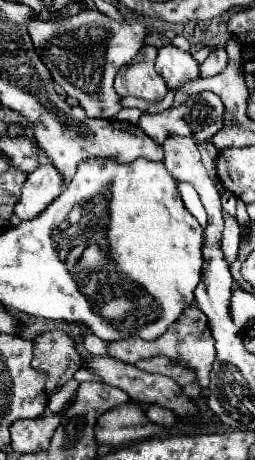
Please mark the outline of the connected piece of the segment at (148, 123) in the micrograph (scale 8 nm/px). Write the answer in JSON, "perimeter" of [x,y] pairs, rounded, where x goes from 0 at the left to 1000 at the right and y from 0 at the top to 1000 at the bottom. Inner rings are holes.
{"perimeter":[[[784,198],[776,207],[745,207],[737,220],[714,224],[706,233],[675,233],[620,250],[557,250],[541,276],[612,311],[643,311],[667,285],[722,298],[753,298],[761,307],[816,307],[831,293],[847,293],[878,276],[878,228],[863,211],[839,207],[831,198]]]}

